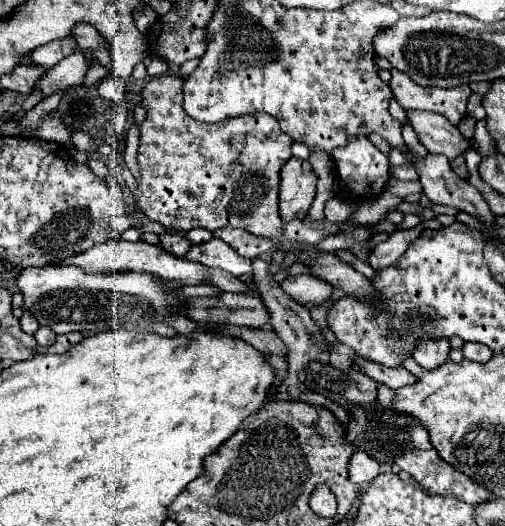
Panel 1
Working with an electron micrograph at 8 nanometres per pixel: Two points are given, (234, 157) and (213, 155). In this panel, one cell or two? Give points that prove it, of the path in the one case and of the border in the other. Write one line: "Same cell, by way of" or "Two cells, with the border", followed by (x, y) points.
Same cell, by way of (224, 156)

